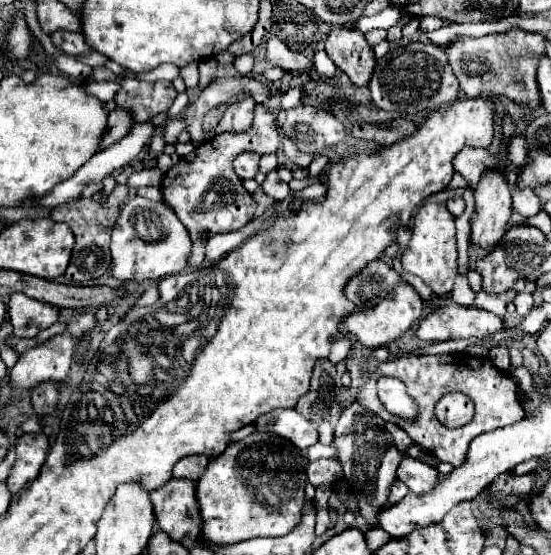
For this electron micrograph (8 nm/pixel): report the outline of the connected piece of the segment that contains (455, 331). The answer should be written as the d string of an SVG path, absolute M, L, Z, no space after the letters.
M447 301L425 317L417 329L421 341L449 341L449 339L483 339L503 329L503 319L479 307L461 307Z

